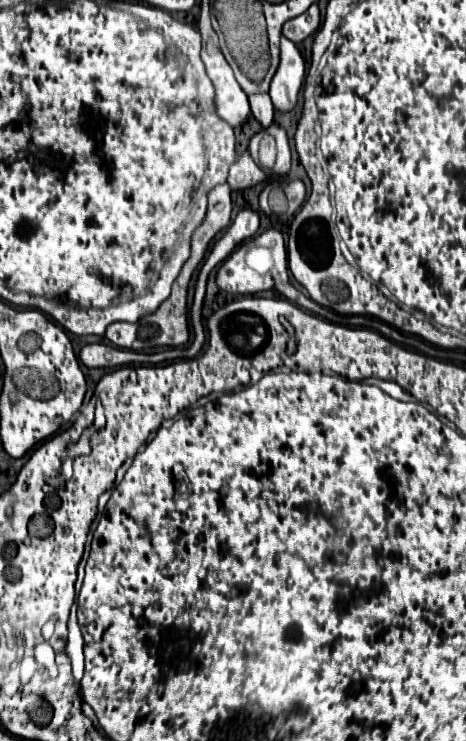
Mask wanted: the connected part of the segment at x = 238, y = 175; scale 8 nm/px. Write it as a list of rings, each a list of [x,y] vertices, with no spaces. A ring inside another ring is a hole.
[[[248,149],[240,151],[236,161],[230,165],[230,175],[228,175],[230,187],[232,189],[246,189],[246,187],[252,187],[260,181],[266,181],[266,173],[258,167],[258,163],[254,163]]]

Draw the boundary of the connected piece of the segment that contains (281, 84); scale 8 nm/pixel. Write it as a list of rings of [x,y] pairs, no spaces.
[[[282,35],[280,65],[270,83],[270,97],[274,107],[280,111],[290,111],[296,105],[302,81],[304,81],[304,59],[296,45]]]

